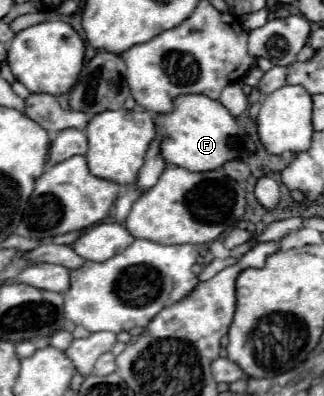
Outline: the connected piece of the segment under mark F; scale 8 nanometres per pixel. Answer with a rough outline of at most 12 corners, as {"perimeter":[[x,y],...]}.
{"perimeter":[[176,97],[158,117],[164,161],[212,171],[254,151],[220,101]]}

